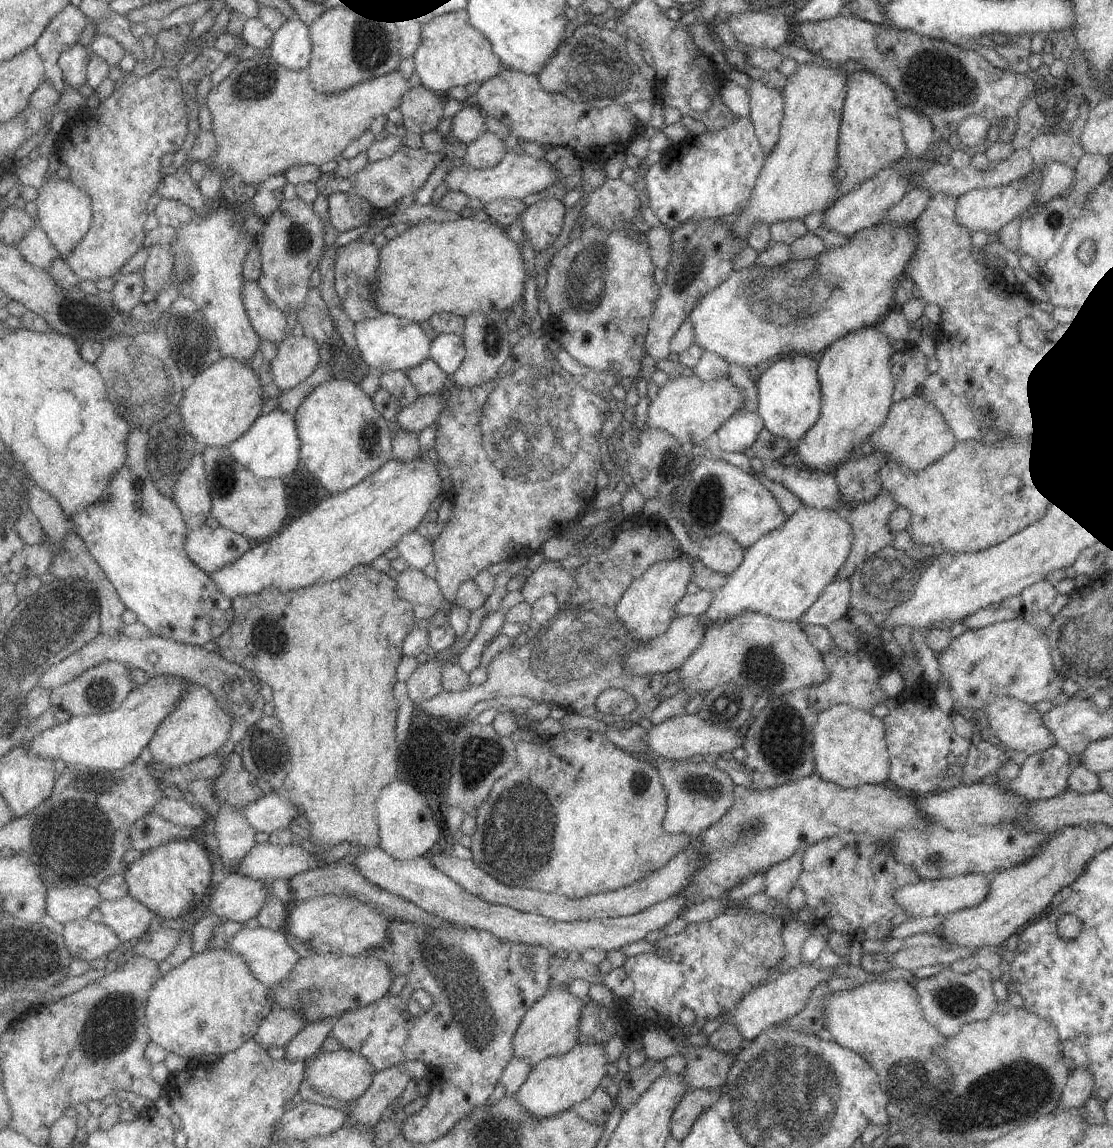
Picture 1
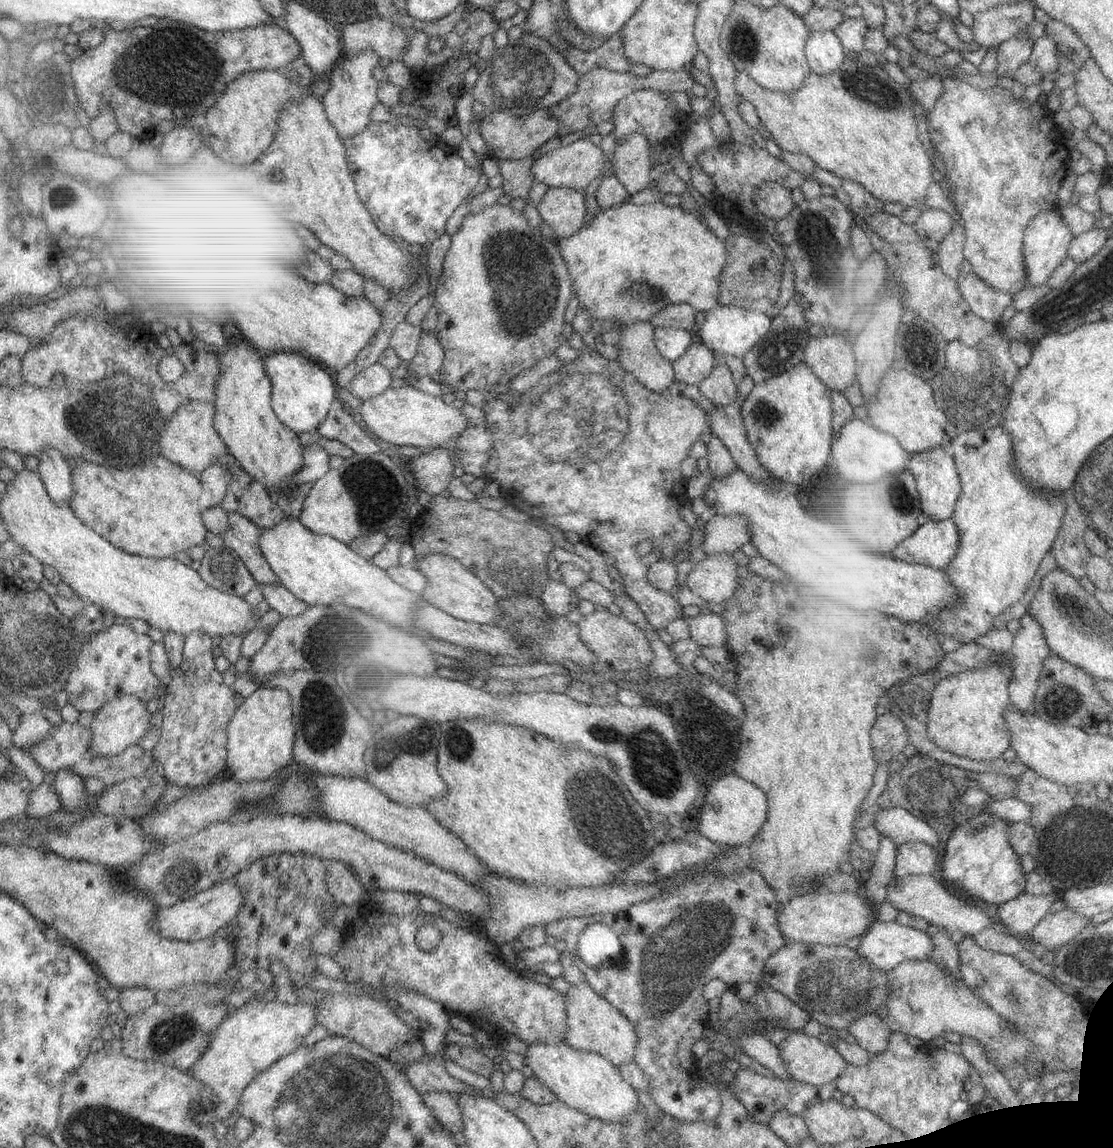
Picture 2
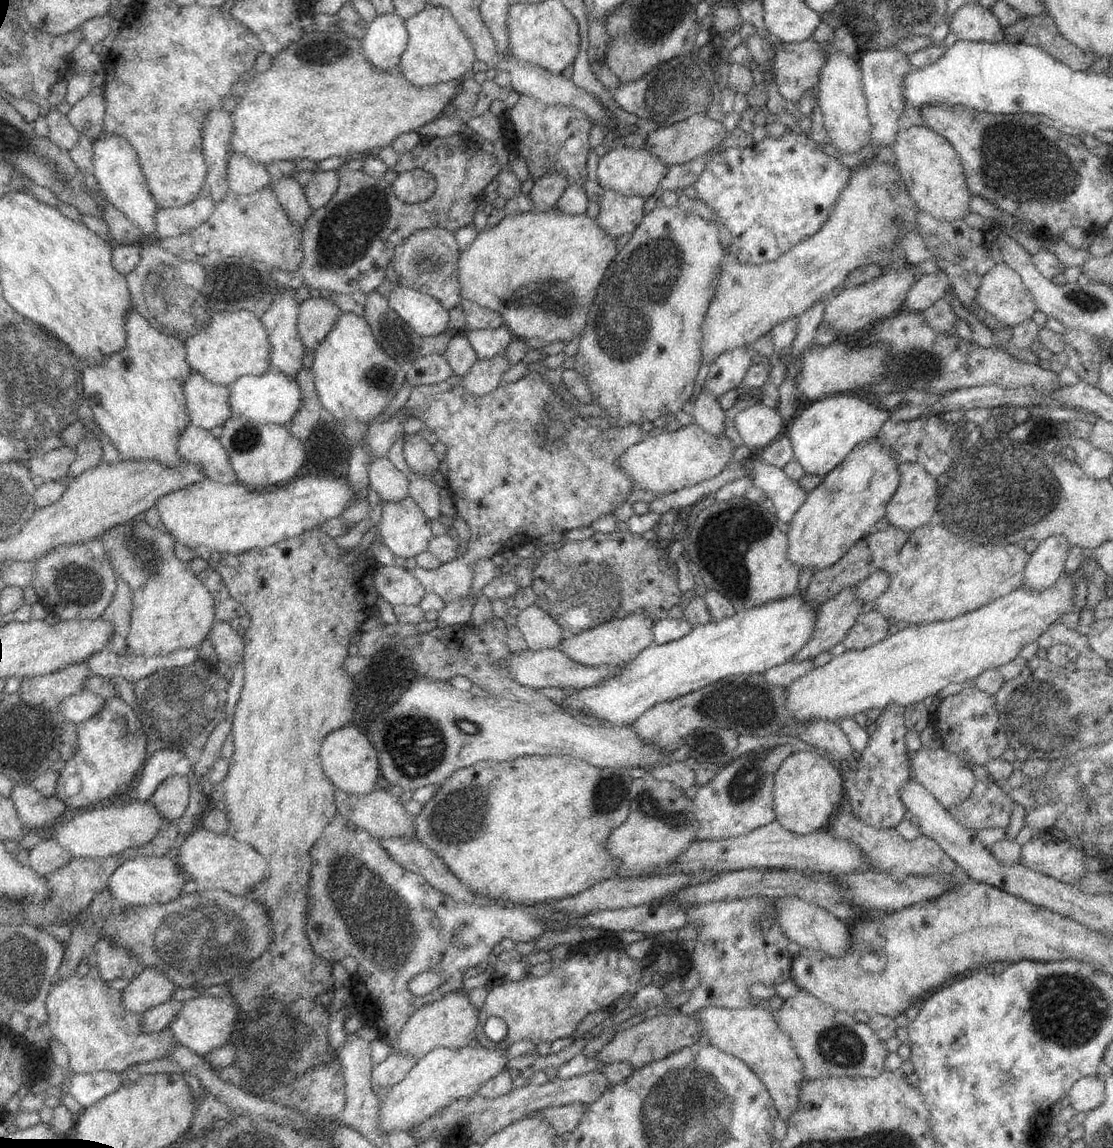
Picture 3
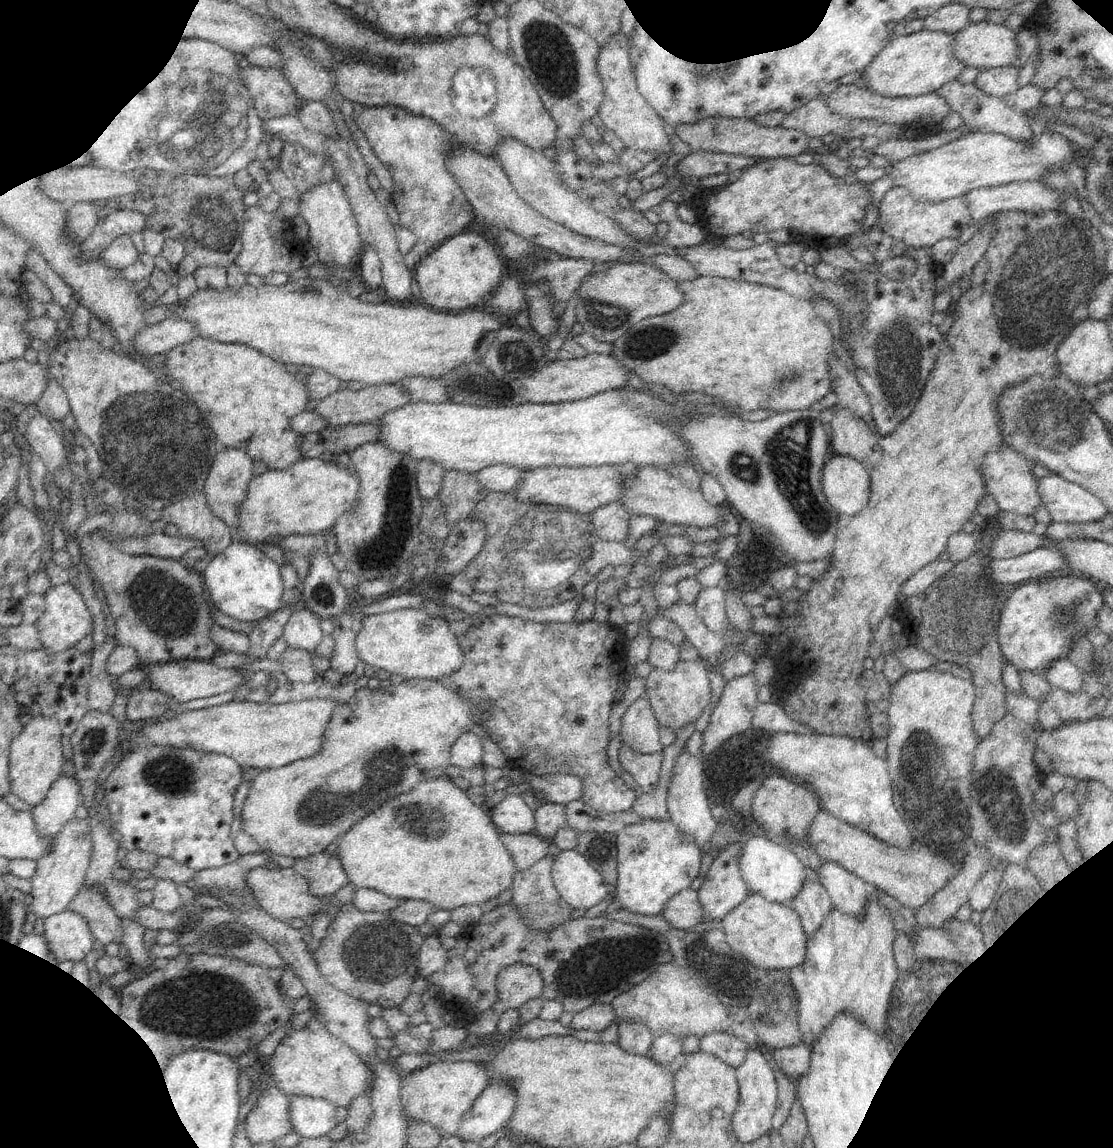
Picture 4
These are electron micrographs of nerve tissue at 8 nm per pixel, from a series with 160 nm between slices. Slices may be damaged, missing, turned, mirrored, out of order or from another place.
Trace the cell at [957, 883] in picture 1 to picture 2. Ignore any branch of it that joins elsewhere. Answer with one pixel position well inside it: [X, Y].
[201, 917]

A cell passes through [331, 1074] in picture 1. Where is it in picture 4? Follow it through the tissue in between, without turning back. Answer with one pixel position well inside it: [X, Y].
[1085, 353]

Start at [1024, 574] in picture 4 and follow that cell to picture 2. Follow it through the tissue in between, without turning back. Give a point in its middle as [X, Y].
[897, 825]

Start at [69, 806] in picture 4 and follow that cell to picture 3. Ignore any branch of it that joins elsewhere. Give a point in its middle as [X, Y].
[884, 73]

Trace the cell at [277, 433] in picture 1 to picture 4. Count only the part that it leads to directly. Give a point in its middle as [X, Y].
[777, 874]

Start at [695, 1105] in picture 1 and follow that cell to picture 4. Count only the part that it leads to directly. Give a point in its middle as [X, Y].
[851, 100]

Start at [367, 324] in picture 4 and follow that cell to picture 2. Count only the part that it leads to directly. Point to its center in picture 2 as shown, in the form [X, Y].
[167, 594]

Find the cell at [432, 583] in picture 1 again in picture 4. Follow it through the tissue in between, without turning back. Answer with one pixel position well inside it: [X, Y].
[676, 697]

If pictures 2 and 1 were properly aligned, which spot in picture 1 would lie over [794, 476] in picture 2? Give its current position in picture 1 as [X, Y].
[328, 478]

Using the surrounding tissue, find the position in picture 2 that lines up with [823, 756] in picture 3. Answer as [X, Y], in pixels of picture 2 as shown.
[257, 694]

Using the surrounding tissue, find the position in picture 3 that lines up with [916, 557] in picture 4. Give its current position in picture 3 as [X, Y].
[241, 733]

